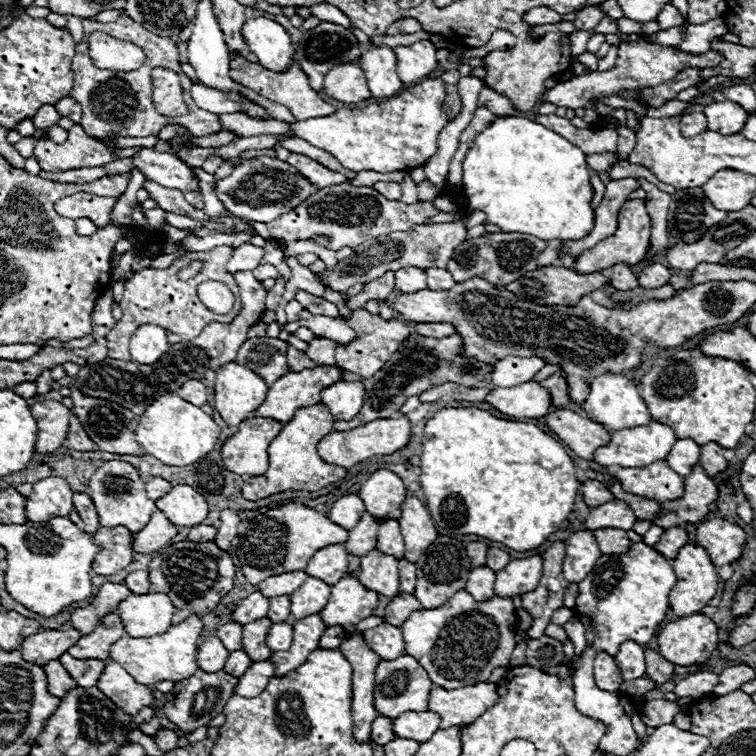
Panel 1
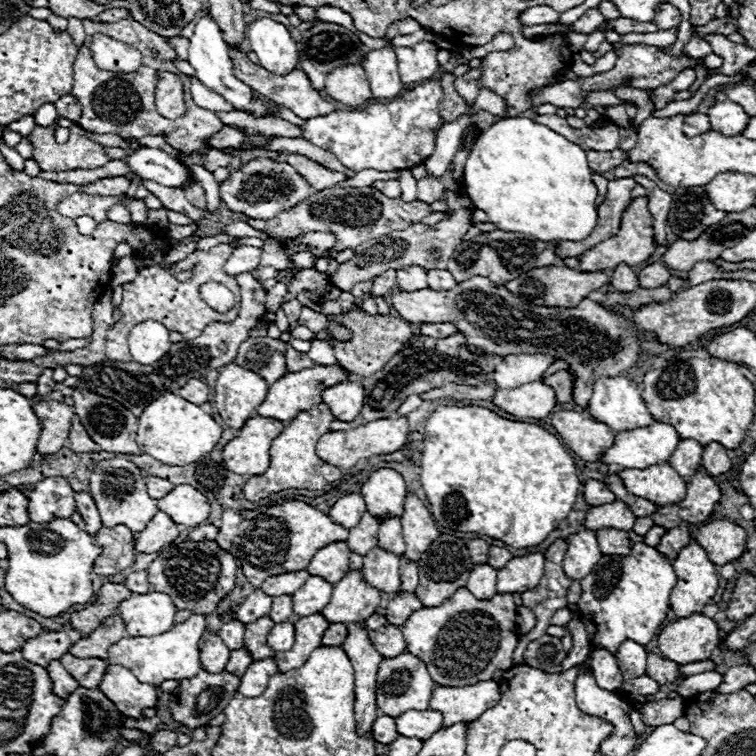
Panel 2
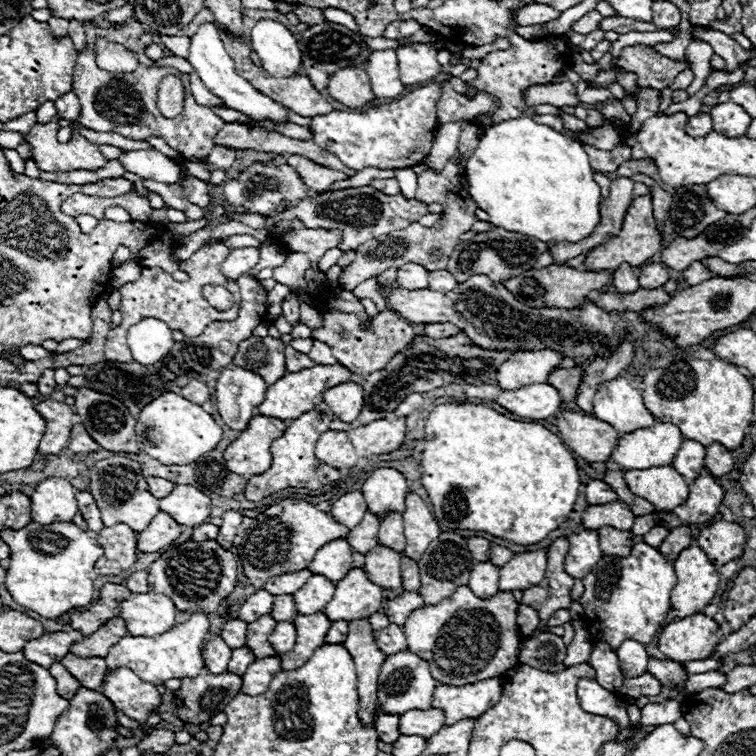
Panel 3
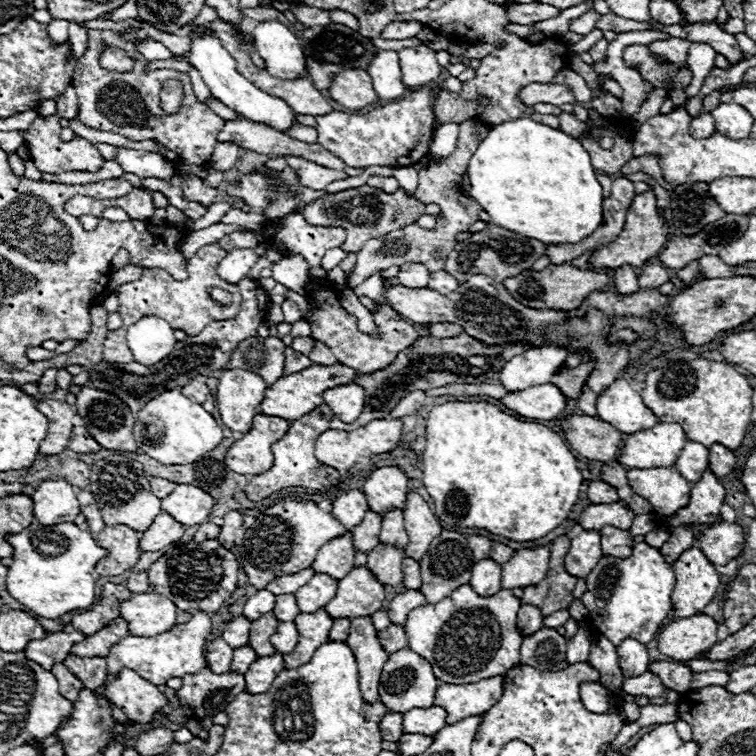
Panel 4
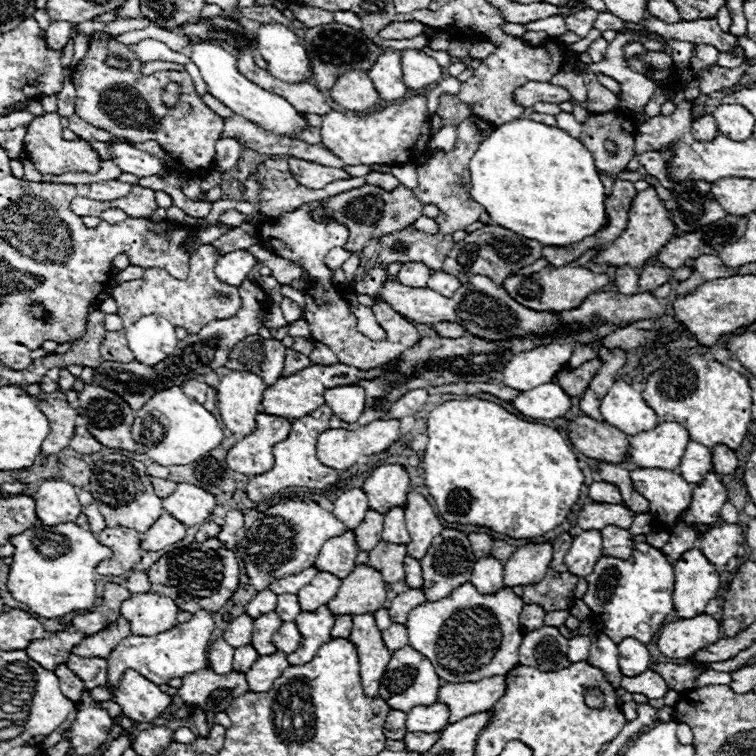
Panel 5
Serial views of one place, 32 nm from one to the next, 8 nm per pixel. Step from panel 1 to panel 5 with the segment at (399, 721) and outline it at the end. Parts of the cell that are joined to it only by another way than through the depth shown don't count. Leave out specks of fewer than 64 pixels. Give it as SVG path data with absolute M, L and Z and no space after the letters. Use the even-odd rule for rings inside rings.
M444 704L418 706L406 714L406 730L408 732L438 732L448 724L448 708Z

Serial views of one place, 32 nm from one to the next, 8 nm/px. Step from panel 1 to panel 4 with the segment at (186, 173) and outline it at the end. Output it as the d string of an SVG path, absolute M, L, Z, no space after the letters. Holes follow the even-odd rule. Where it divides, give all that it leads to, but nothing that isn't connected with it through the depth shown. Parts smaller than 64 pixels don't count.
M118 148L118 158L124 172L136 174L140 178L158 178L158 180L172 180L176 176L176 166L158 152L144 152L144 150L130 150Z

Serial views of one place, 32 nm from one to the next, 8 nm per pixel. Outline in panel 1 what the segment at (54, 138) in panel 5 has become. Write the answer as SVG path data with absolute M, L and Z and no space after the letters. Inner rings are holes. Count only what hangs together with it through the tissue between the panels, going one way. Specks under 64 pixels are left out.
M78 124L68 130L68 140L64 144L38 140L34 156L42 170L96 168L118 158L116 154L112 154L112 148L108 148L100 140L86 136Z

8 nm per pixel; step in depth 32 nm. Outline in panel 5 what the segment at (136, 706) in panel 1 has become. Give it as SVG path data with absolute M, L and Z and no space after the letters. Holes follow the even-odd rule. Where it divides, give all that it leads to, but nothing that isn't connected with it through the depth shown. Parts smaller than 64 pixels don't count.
M126 670L118 686L110 688L114 702L134 722L152 722L170 706L170 696L134 670Z

